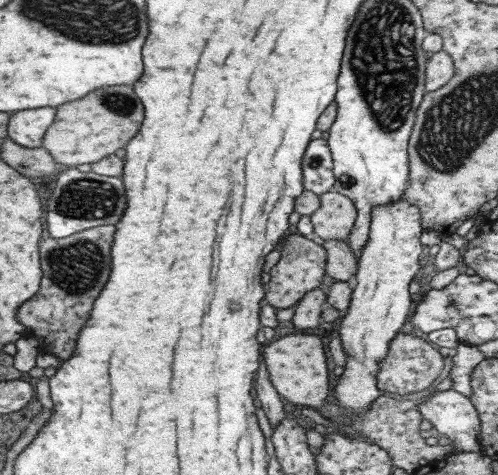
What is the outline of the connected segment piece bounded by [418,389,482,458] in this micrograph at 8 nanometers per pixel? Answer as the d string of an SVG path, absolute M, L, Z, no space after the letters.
M452 389L439 391L432 394L426 402L418 404L418 408L423 419L431 422L442 436L452 440L454 451L446 454L445 458L454 456L454 454L460 454L460 452L482 453L480 444L480 430L482 430L482 427L480 427L479 413L475 410L473 402L467 396Z

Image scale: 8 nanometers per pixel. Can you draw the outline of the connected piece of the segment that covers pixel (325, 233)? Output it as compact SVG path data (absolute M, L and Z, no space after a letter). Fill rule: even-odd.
M336 190L319 196L320 207L309 217L314 232L324 240L346 242L357 218L357 209L352 200Z

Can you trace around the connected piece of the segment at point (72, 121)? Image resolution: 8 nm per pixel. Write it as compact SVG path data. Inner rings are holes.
M110 86L100 88L98 92L92 92L86 96L86 100L76 100L70 104L64 104L57 114L57 122L50 127L49 135L45 138L45 147L54 156L60 165L67 165L69 168L82 164L94 165L105 160L108 156L116 154L121 148L127 149L138 132L142 132L146 118L146 108L142 98L136 94L132 86Z

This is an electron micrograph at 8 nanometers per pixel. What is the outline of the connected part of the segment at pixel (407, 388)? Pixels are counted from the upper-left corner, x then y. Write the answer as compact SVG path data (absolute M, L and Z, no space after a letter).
M398 333L388 349L388 354L378 369L377 387L386 392L396 392L398 396L403 394L412 394L428 388L444 368L444 357L432 346L432 343L424 341L415 334Z

